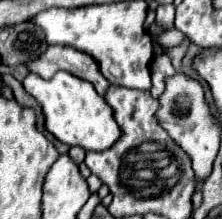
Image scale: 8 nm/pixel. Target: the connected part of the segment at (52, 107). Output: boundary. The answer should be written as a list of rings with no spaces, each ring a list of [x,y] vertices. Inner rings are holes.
[[[56,73],[56,77],[44,81],[36,75],[26,75],[22,81],[24,89],[40,103],[44,117],[46,117],[46,129],[60,139],[62,143],[74,147],[82,147],[84,151],[106,151],[120,139],[120,127],[114,119],[112,107],[88,85],[88,81],[80,81],[78,77],[72,77],[70,73]]]

